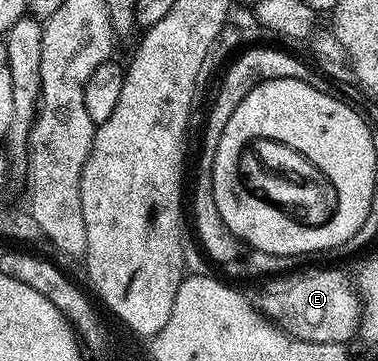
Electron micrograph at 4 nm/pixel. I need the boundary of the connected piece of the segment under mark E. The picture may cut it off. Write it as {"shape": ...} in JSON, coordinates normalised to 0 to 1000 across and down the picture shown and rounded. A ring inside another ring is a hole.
{"shape":[[[831,745],[823,756],[802,753],[791,778],[770,784],[759,801],[738,812],[704,812],[693,823],[690,864],[733,909],[743,911],[759,931],[775,934],[780,945],[823,945],[825,950],[857,950],[860,956],[889,956],[923,947],[923,934],[939,931],[947,911],[947,881],[952,875],[952,837],[947,831],[931,778],[913,767],[894,745]]]}

